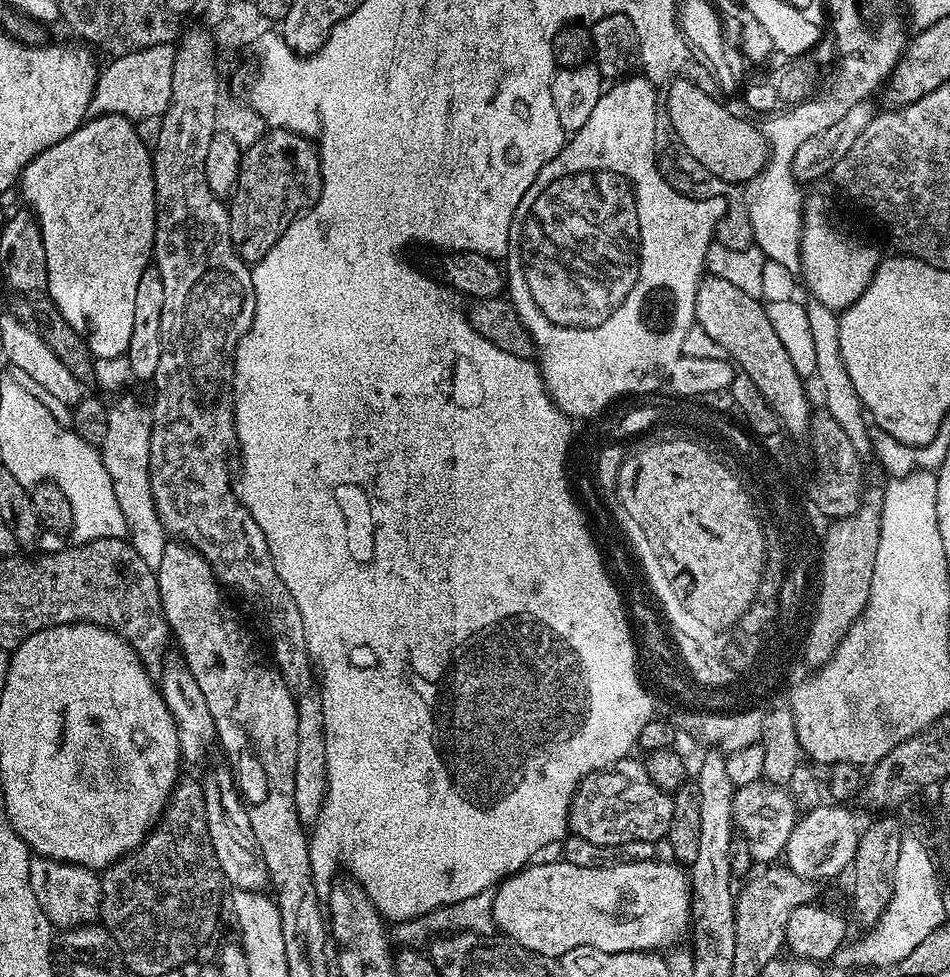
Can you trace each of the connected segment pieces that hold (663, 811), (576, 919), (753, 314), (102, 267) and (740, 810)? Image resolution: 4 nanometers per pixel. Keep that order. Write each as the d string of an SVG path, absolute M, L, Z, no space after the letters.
M625 758L603 772L592 772L577 786L568 811L571 835L586 838L598 846L626 842L660 842L670 830L672 796L652 784L640 760Z
M556 858L553 864L540 863L533 862L501 880L493 898L495 927L526 950L553 958L564 956L574 946L594 946L594 950L607 952L665 950L673 947L671 944L687 928L688 920L690 924L693 915L690 876L679 863L667 864L663 858L605 868L570 866L562 858Z
M708 274L701 279L696 294L696 324L706 330L706 334L710 334L710 337L722 346L722 350L730 357L731 363L743 375L748 376L750 382L754 382L764 401L771 406L772 413L780 419L780 427L790 430L791 435L797 436L800 430L805 428L804 420L814 413L814 408L808 405L808 392L804 389L805 381L800 378L798 371L794 370L794 365L790 362L781 339L774 332L765 305L757 297L738 290L738 286L730 286L730 282Z
M93 116L85 119L74 134L62 138L50 150L42 150L20 173L18 188L24 191L24 200L29 209L34 213L40 223L42 234L42 246L46 246L46 266L48 267L47 295L56 305L60 317L76 332L83 333L86 337L86 347L97 361L113 360L127 353L130 346L130 334L134 331L134 297L138 295L138 281L142 274L150 267L153 259L152 247L154 246L154 234L156 233L156 183L152 173L152 153L149 145L144 145L140 132L133 121L125 116Z
M761 778L746 786L736 788L733 794L732 823L739 835L750 842L750 854L760 866L768 866L781 859L790 830L794 830L798 819L798 806L793 802L787 787L770 784Z

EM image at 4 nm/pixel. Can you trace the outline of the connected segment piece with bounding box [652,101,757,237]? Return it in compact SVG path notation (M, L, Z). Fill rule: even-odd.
M661 101L658 106L656 115L656 124L652 133L652 151L658 161L659 172L669 185L675 190L683 193L684 196L690 197L692 200L704 201L710 198L722 198L725 203L725 213L721 217L716 217L716 224L712 224L712 237L720 233L720 224L732 216L735 209L743 208L748 222L752 223L752 210L748 206L750 203L750 184L755 181L757 174L750 174L746 178L724 178L720 174L716 174L712 168L708 168L700 158L696 158L692 154L692 150L686 146L684 138L680 136L678 128L674 128L674 120L672 120L672 110L666 101Z

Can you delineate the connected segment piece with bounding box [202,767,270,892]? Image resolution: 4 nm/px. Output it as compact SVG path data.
M227 767L216 768L202 780L202 787L206 806L206 826L210 830L210 842L214 846L214 854L218 858L218 866L225 881L233 889L242 892L259 892L267 889L270 881L266 870L266 858L262 858L262 850L254 834L254 825L250 822L248 807L240 797L240 790L236 786L232 772Z

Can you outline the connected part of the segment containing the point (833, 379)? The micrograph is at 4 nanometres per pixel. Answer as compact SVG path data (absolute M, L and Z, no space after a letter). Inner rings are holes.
M815 302L809 303L806 307L806 318L809 319L809 330L814 338L815 345L815 379L820 379L820 388L824 391L823 411L830 414L830 418L834 418L834 422L838 422L838 426L842 426L842 431L850 438L851 445L860 457L867 457L872 452L872 434L870 431L870 420L864 410L864 404L856 396L854 386L850 382L850 374L846 374L846 366L842 362L842 346L838 346L838 326L840 325L840 317L833 309L822 306Z

